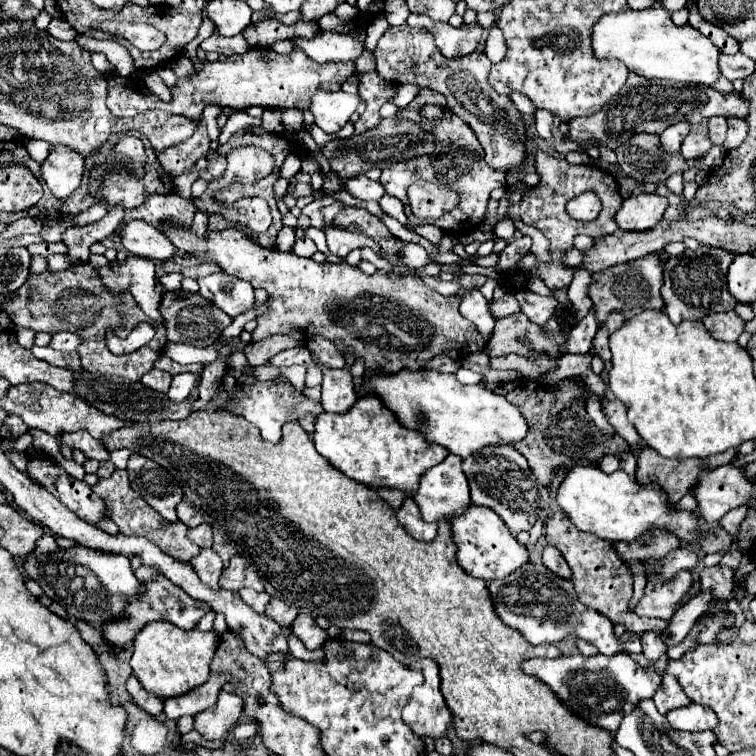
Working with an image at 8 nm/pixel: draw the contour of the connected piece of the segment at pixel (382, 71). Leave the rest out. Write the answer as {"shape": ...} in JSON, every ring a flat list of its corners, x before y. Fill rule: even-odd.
{"shape":[[408,24,400,28,388,28,376,46,376,72,390,82,412,82,416,86,428,86,442,92,448,100,446,108,442,106,426,106,420,110,420,116,426,120,440,122,444,114,456,114,476,132,482,148,486,164,494,170,516,172,526,160,526,144,528,144,528,124,524,116,518,112,514,102,508,96,496,94,496,90,488,84,490,60,484,50,470,52,460,58,446,58,436,44,432,42,432,34,424,28,410,28]]}

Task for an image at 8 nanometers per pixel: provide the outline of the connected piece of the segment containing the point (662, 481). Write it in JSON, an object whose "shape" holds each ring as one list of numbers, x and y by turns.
{"shape":[[646,446,638,454,638,470,634,478,640,484,660,484,662,490,668,492,668,500,676,504,698,484,704,472,722,464,730,464,734,454,736,450,728,450,716,456,708,456,708,460,664,460,658,452,652,452,652,448]]}

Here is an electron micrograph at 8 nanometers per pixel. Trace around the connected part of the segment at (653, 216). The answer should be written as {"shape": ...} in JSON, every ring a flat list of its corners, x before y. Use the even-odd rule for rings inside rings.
{"shape":[[642,192,624,200,622,208,616,212,616,222,622,230,648,230,656,226,668,208,668,198,660,194]]}

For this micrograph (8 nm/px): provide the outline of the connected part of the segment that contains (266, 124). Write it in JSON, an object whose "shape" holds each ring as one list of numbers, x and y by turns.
{"shape":[[264,110,264,116,262,116,262,128,271,134,281,134,281,110]]}

